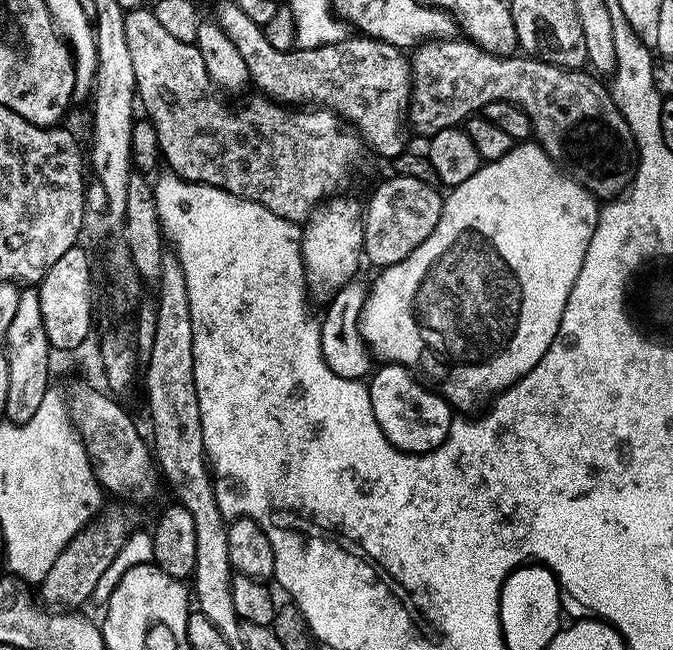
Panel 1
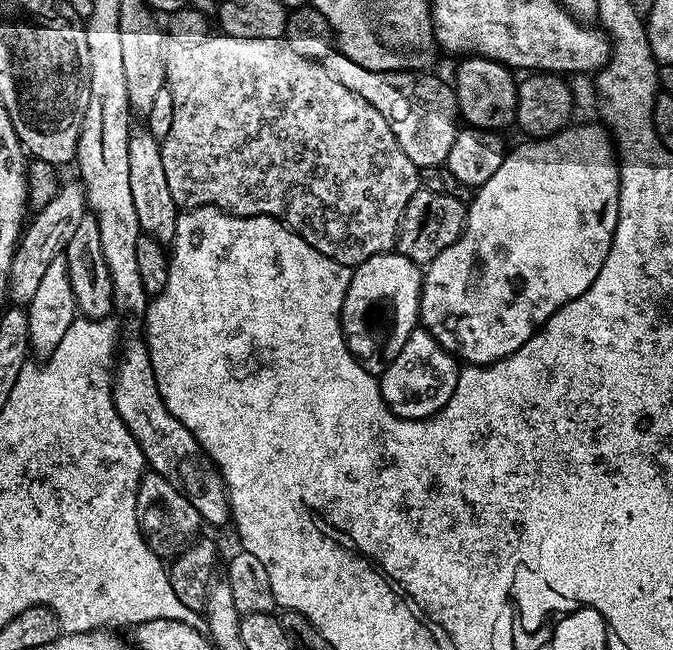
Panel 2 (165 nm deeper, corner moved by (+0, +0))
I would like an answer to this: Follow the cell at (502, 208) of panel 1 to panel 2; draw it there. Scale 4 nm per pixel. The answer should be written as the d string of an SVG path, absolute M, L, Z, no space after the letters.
M580 124L577 128L569 126L556 136L524 142L528 144L514 149L513 152L511 149L505 155L502 166L498 166L498 171L483 186L475 189L473 196L476 197L473 198L472 204L470 200L466 208L464 233L453 244L446 246L446 250L442 250L438 258L434 258L423 269L424 284L420 287L419 323L445 350L451 352L457 361L465 365L492 364L495 360L514 354L514 350L521 348L533 332L537 332L563 304L590 290L594 278L598 278L598 270L602 270L602 262L606 262L606 254L610 254L610 246L616 233L620 201L620 165L609 133L597 124Z

